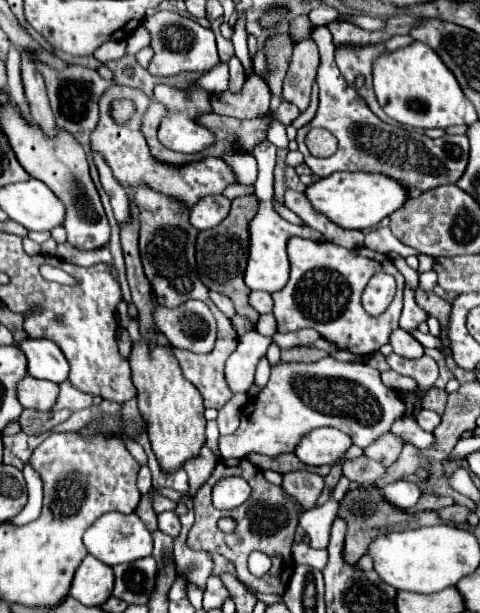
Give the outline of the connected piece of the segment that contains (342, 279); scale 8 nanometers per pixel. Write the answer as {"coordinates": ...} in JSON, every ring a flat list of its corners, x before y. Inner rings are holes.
{"coordinates":[[292,237,288,241,288,259,292,265,290,281,286,289,272,293,274,317,280,333,312,327,324,339,334,343,338,349,352,351,358,355,376,353,384,343,388,343,390,333,398,329,398,319,402,313,402,289,404,289,404,275,394,267,388,255,370,251,368,247,344,249,328,241,318,243,302,237],[380,271,394,275,398,289,388,309,382,315,374,317,364,311,360,297,370,277]]}

